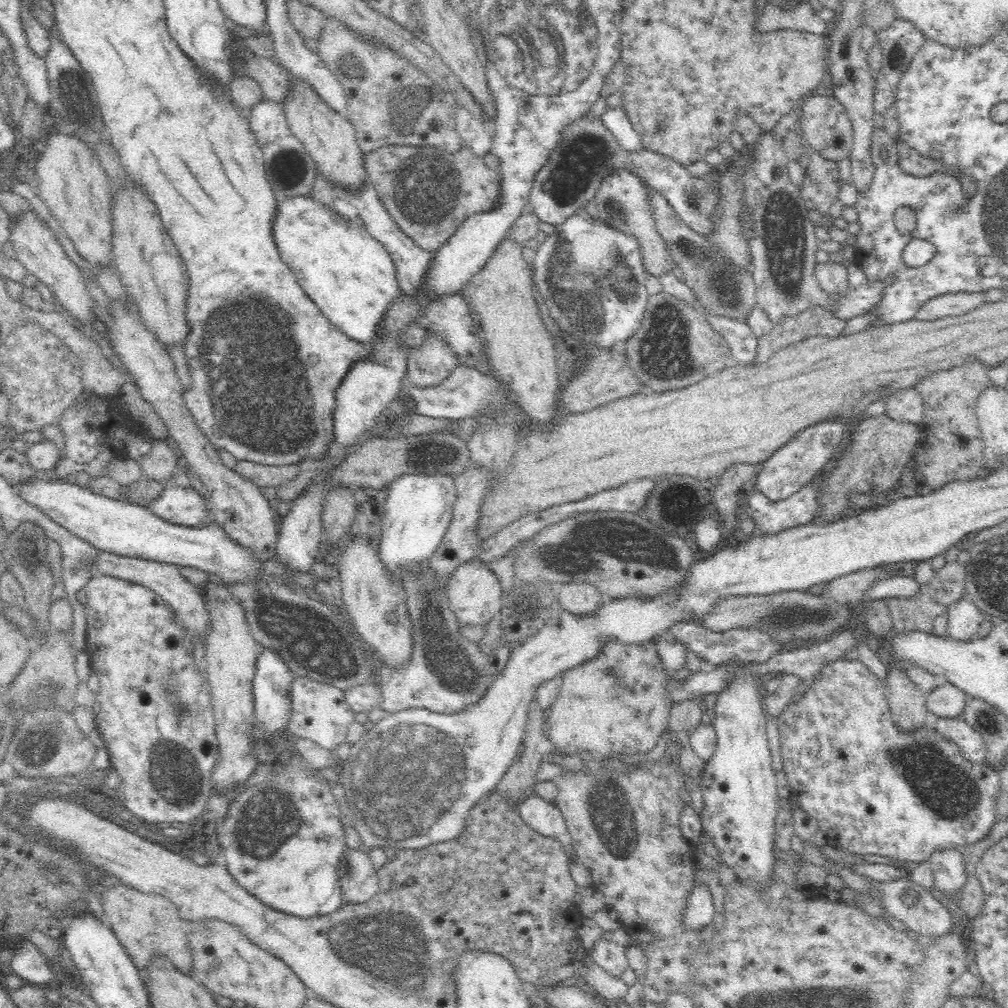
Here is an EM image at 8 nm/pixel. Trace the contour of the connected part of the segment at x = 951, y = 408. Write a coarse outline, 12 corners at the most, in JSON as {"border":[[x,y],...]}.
{"border":[[986,366],[932,374],[912,462],[933,490],[984,472]]}

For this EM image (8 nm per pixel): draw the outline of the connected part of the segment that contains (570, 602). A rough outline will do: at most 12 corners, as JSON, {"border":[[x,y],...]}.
{"border":[[586,582],[562,586],[554,601],[576,616],[603,604],[598,589]]}

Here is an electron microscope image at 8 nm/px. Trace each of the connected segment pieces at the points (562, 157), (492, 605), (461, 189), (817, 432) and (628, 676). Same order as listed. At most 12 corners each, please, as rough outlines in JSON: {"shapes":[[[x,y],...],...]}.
{"shapes":[[[576,119],[536,173],[528,209],[564,224],[629,170],[661,195],[678,162],[631,154],[602,119]],[[481,560],[456,566],[444,589],[457,622],[501,614],[504,593]],[[465,143],[364,155],[368,181],[406,236],[436,252],[500,202],[500,164]],[[850,427],[806,428],[761,464],[756,491],[795,496],[830,465]],[[652,641],[565,670],[542,727],[580,760],[650,753],[673,704]]]}

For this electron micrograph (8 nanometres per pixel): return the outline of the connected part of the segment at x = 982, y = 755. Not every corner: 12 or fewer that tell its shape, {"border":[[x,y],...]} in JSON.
{"border":[[962,716],[938,717],[936,734],[970,762],[986,762],[983,735]]}

